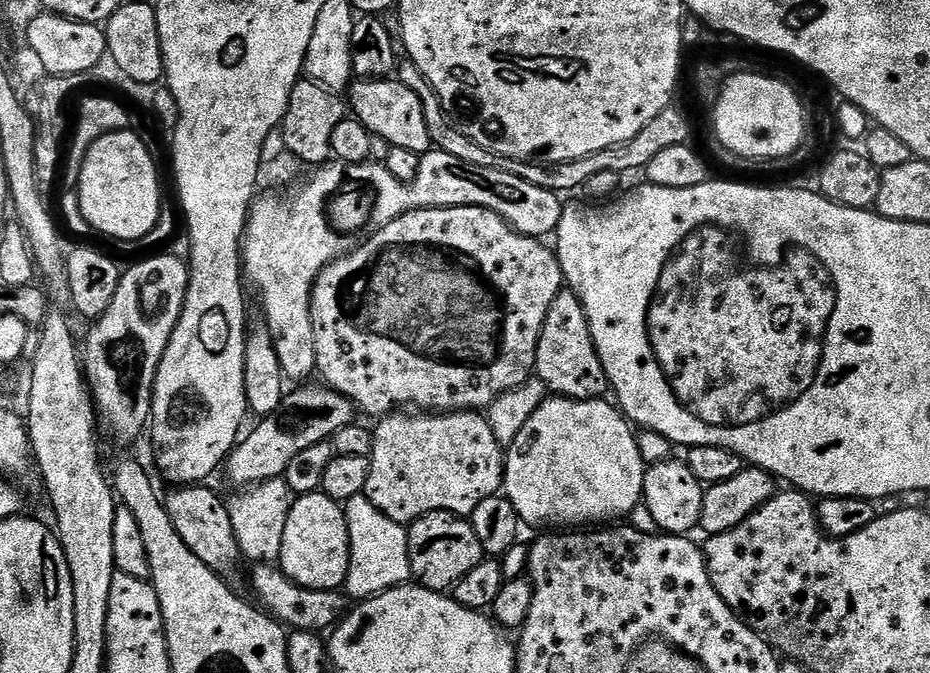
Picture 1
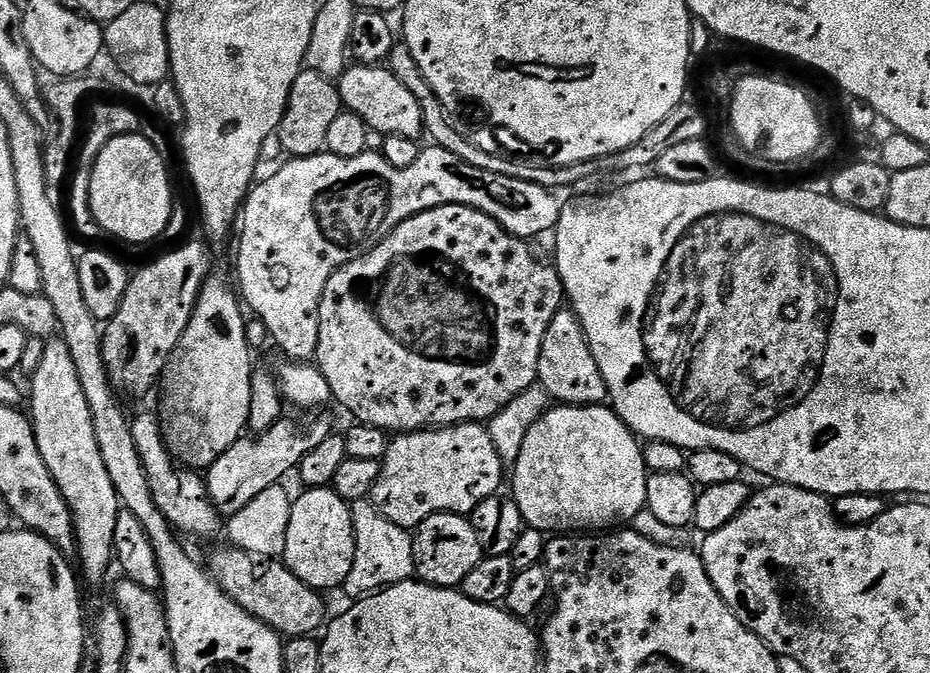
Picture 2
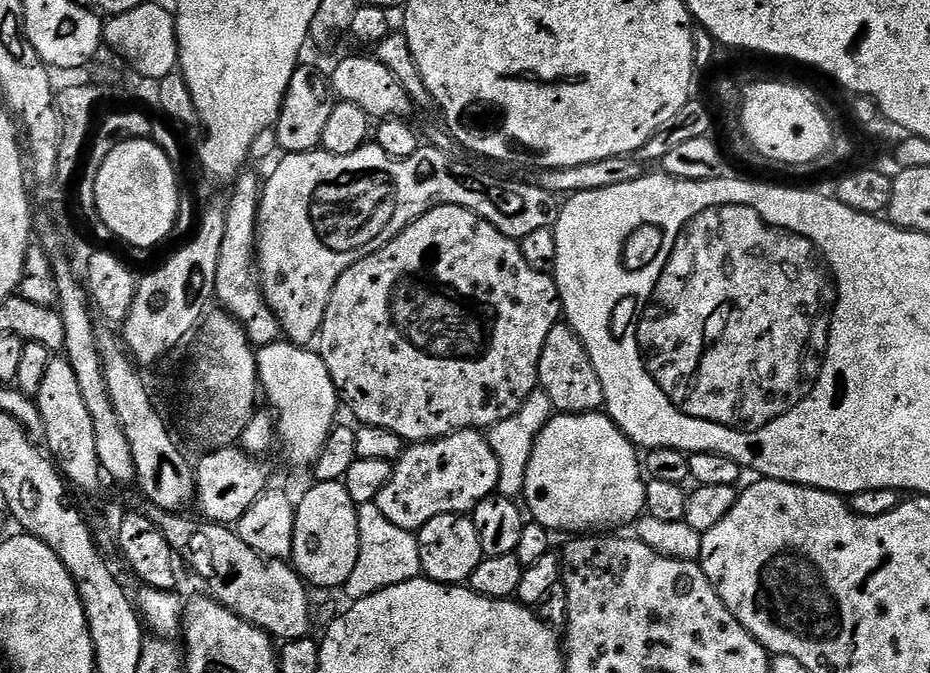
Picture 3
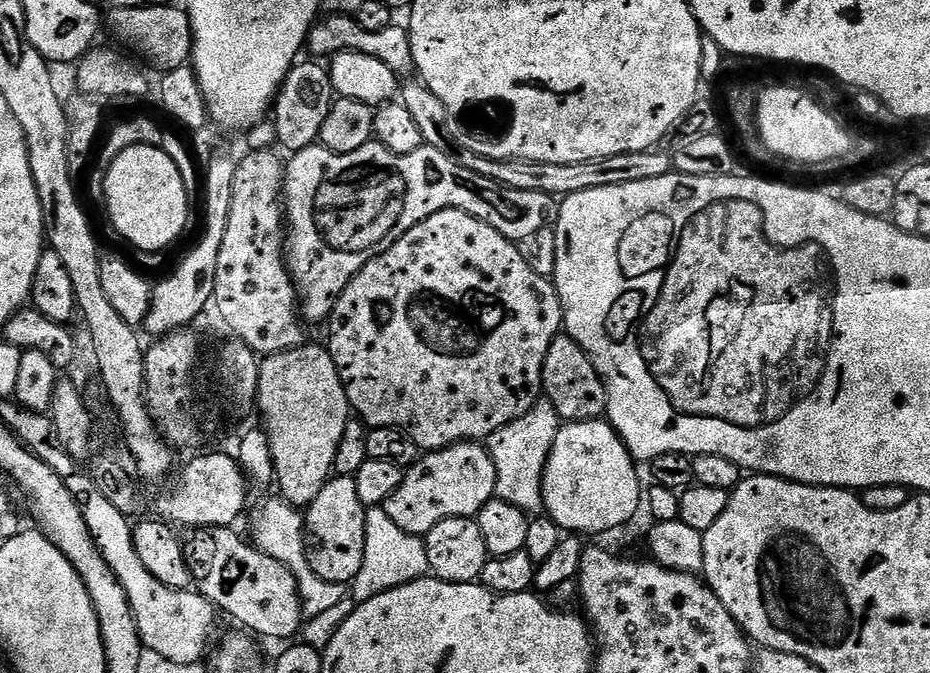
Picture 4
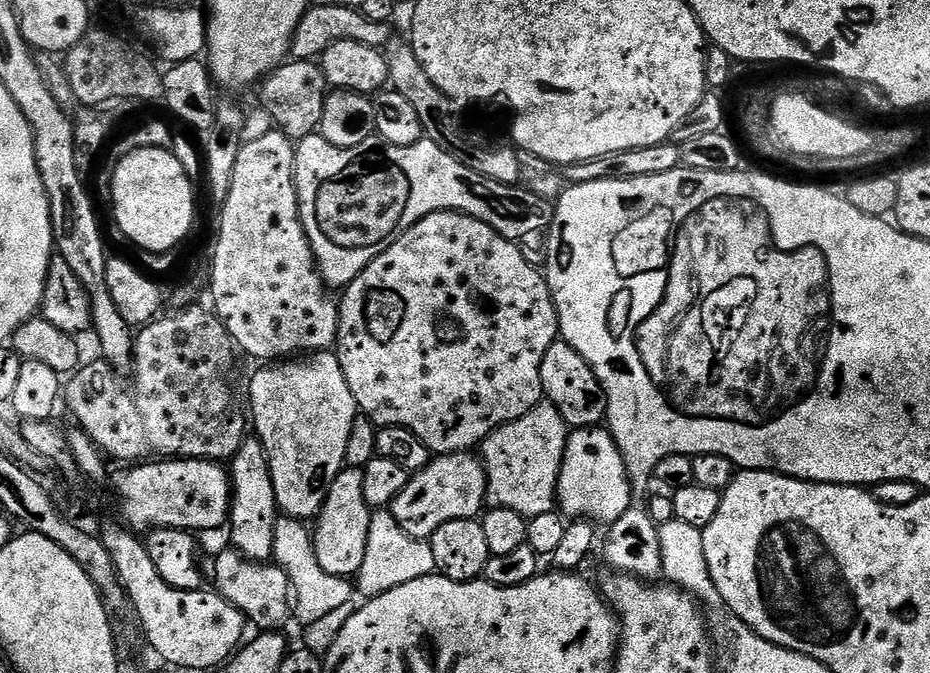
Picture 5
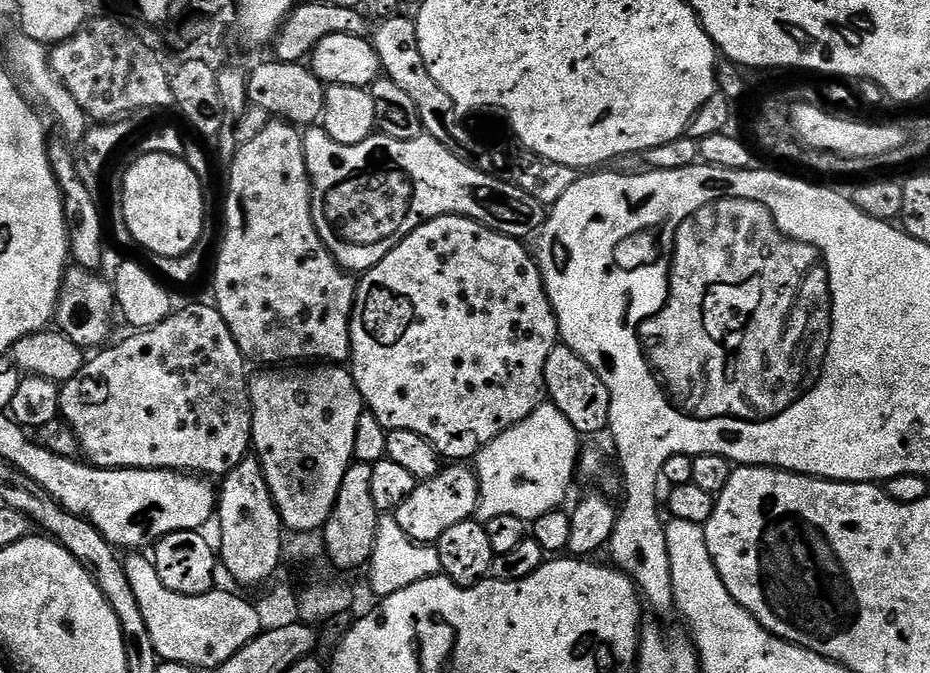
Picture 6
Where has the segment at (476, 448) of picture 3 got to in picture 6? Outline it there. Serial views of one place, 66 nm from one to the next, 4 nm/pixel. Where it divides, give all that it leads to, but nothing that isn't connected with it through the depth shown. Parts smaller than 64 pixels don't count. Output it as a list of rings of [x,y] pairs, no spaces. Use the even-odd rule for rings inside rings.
[[[456,462],[451,466],[441,467],[440,472],[429,480],[421,480],[416,485],[414,494],[398,506],[394,513],[398,526],[406,530],[409,540],[418,544],[435,545],[458,522],[466,522],[477,515],[476,508],[481,507],[480,487],[475,471],[463,463]]]

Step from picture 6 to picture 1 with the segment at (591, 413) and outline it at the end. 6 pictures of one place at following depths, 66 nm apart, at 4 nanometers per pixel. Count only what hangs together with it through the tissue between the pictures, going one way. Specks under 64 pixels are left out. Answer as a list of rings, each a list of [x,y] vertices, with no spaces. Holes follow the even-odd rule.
[[[561,290],[546,314],[542,334],[536,347],[534,375],[548,388],[549,393],[565,400],[599,400],[609,391],[608,375],[600,361],[594,338],[582,302],[571,290]]]

